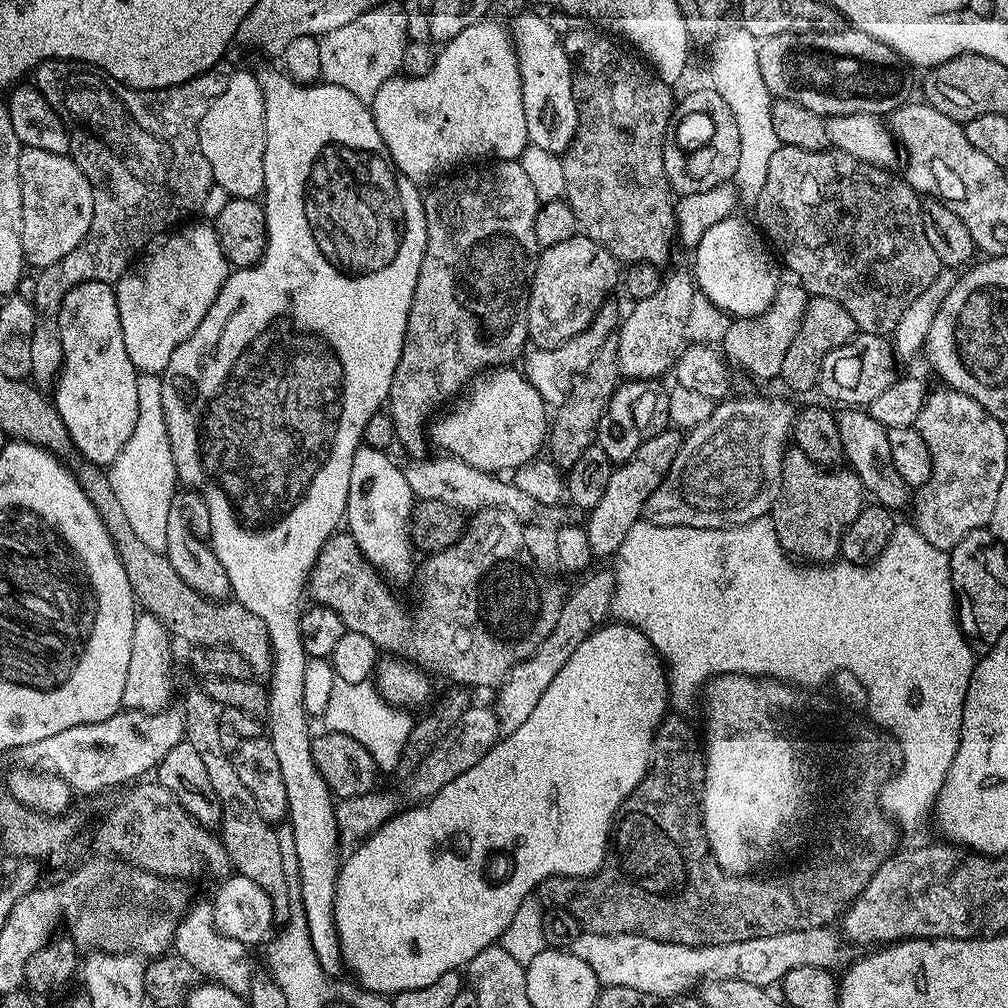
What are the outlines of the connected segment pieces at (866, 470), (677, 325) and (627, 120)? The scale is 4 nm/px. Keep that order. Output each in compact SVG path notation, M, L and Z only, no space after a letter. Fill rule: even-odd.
M848 406L843 410L835 413L836 425L838 426L838 434L842 434L842 450L844 451L844 460L847 467L858 474L858 478L862 482L865 493L869 497L872 496L877 505L893 510L899 510L900 507L907 505L910 500L910 489L906 482L902 482L902 478L898 478L898 470L894 470L894 462L890 462L890 438L888 437L888 429L882 426L882 422L873 420L867 411L860 406Z
M676 268L660 281L657 292L650 298L642 298L631 305L632 313L623 317L618 328L617 362L621 377L634 380L651 380L663 377L663 372L673 367L676 357L685 347L690 329L688 319L692 313L692 301L697 299L698 289L693 273Z
M576 26L563 37L566 54L572 59L572 89L574 90L574 98L578 106L578 130L574 134L571 146L569 146L567 152L563 153L562 156L564 162L562 166L564 196L569 206L574 210L579 231L592 240L598 241L606 250L610 250L610 254L616 261L643 262L645 264L664 266L664 263L672 256L672 240L674 244L674 229L677 227L674 193L672 185L668 182L666 166L664 165L664 146L669 139L668 123L674 120L673 89L669 85L663 84L660 77L656 75L655 71L643 59L637 58L631 51L628 51L629 53L623 52L615 44L617 41L611 35L605 34L600 30L595 31L591 32L588 28Z

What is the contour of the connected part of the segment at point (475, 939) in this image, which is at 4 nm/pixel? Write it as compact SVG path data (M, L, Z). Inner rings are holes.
M605 622L597 626L582 642L582 646L578 646L578 650L570 654L570 662L566 662L566 666L558 670L554 682L546 686L546 694L542 694L538 706L534 706L530 718L526 718L526 722L522 722L518 730L509 732L497 740L495 746L475 766L470 766L466 774L458 774L454 782L442 786L442 790L438 790L436 796L431 796L427 802L405 807L403 811L393 816L377 832L363 841L357 847L360 849L345 864L343 861L339 865L334 894L334 922L347 971L350 970L357 976L355 979L359 987L389 998L406 990L422 990L422 986L438 982L442 974L463 969L475 956L482 954L482 950L497 943L503 931L510 926L514 914L518 913L523 900L531 897L543 880L551 876L583 878L594 875L603 866L604 858L608 855L612 821L616 819L620 803L639 786L648 772L648 762L652 759L652 739L656 727L663 722L669 708L668 673L663 660L646 638L646 634L639 632L632 624ZM491 852L505 852L506 855L512 856L512 873L501 884L491 884L484 877L484 867L488 864L488 855Z

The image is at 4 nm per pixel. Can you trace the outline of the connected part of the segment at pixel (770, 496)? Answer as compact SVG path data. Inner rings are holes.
M733 398L717 403L706 421L687 431L681 439L678 458L666 478L646 498L643 519L654 526L686 526L687 528L732 528L746 525L767 515L776 503L781 488L782 462L787 452L796 410L778 398Z

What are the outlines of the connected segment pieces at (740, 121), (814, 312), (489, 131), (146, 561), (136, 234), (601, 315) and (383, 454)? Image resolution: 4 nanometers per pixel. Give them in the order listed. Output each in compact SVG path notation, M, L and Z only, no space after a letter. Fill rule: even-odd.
M736 26L733 32L721 31L710 48L711 87L715 88L722 102L730 106L730 114L734 114L740 135L738 170L734 177L736 190L741 201L755 202L758 194L762 194L762 185L766 182L766 166L770 166L774 150L781 146L771 120L774 97L766 90L766 82L762 82L762 70L758 70L758 41L743 26Z
M814 296L809 299L802 326L798 326L798 334L794 334L794 342L790 342L790 347L786 350L786 359L782 361L782 370L780 371L779 383L784 383L792 392L808 392L817 387L820 378L820 364L838 346L850 342L852 337L857 335L858 329L854 318L846 314L838 302L830 298Z
M485 18L474 22L474 26L466 26L466 30L462 30L462 34L458 34L452 40L447 41L437 51L433 69L424 77L405 78L400 74L394 75L388 81L383 82L381 88L372 98L370 103L372 117L378 126L378 134L382 134L382 142L386 142L386 150L390 150L390 158L394 162L394 166L417 186L431 185L437 178L459 169L456 167L459 164L466 163L467 160L476 160L472 162L519 160L525 148L529 145L528 135L526 134L526 110L522 106L522 78L520 77L520 63L516 57L516 46L512 39L509 25L507 23L499 24L498 21L492 19Z
M87 462L81 465L80 472L78 471L79 482L92 505L98 510L118 550L118 558L126 570L126 578L130 578L130 590L136 597L137 605L151 616L158 618L158 622L162 622L162 626L166 626L166 630L171 632L177 641L185 640L188 646L201 648L225 646L233 648L238 650L238 654L242 654L242 658L246 658L249 669L257 677L267 677L272 670L269 624L258 618L258 614L250 614L246 606L213 600L186 586L186 582L178 578L178 570L170 566L167 556L163 552L150 550L150 546L146 546L146 542L142 542L142 538L138 538L134 530L130 530L130 522L126 522L126 510L122 510L122 506L118 503L118 498L108 481L107 471L103 467Z
M44 60L34 70L34 87L46 98L46 102L50 102L50 106L54 106L57 112L62 114L62 119L68 130L68 151L67 155L71 156L72 161L82 170L82 174L86 174L86 178L92 187L92 197L94 198L94 214L90 218L90 230L88 236L81 244L74 246L74 250L70 250L70 254L66 254L66 258L58 258L58 262L54 262L54 266L46 266L39 269L35 273L34 283L32 286L32 309L36 317L34 318L34 338L30 338L30 366L32 367L31 379L35 381L41 389L48 390L55 385L60 368L64 365L64 351L62 350L62 338L60 337L60 327L58 326L58 318L62 310L62 298L66 298L66 294L70 290L74 290L74 286L78 286L82 282L106 282L112 284L120 279L121 274L127 272L130 265L141 255L145 244L154 236L159 236L171 229L173 226L179 225L191 212L199 213L206 200L206 194L214 185L212 171L210 170L210 162L206 162L206 154L202 154L202 146L198 142L198 130L202 122L202 114L206 114L206 110L210 110L210 102L214 102L214 98L218 98L218 94L222 94L222 90L226 90L230 78L234 71L233 65L228 62L215 64L209 72L198 74L194 78L190 78L181 84L174 86L166 86L165 88L128 88L126 85L115 80L113 76L107 76L105 72L97 70L95 67L81 64L75 60Z
M605 302L598 310L598 314L590 322L582 334L578 334L570 342L558 346L554 350L538 348L527 353L528 361L522 364L522 371L528 377L528 381L542 394L545 404L549 406L559 406L566 402L566 398L571 393L576 379L584 373L598 354L599 348L608 338L614 335L618 328L618 316L616 320L616 308L612 302Z
M357 448L354 466L350 466L346 530L354 538L360 553L381 577L389 581L408 580L414 576L414 545L410 531L414 497L410 482L406 482L404 477L404 468L396 465L387 455L389 453L382 448Z

